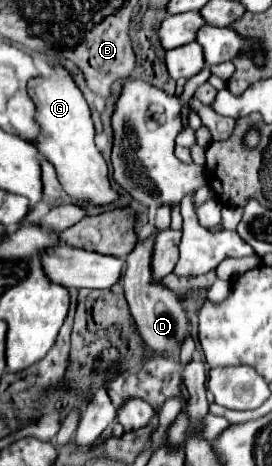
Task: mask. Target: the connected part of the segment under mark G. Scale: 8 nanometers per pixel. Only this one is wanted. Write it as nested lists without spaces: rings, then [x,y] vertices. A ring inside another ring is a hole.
[[[56,64],[52,66],[52,74],[30,78],[28,96],[36,106],[34,120],[40,128],[38,136],[34,138],[34,146],[56,168],[64,192],[84,204],[112,204],[118,194],[110,186],[106,160],[94,146],[94,124],[90,118],[90,108],[72,74]]]

